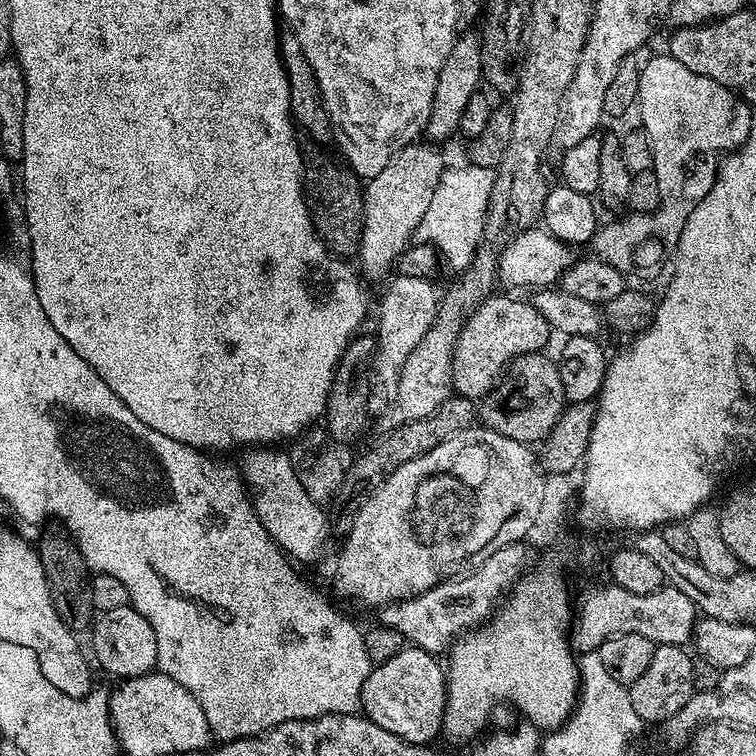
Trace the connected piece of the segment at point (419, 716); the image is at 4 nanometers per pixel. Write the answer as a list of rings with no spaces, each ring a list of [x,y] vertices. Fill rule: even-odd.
[[[405,646],[401,652],[394,654],[390,662],[382,662],[375,665],[372,672],[366,678],[360,695],[360,708],[363,715],[367,716],[382,730],[390,730],[398,738],[402,738],[411,744],[422,744],[425,746],[433,743],[436,735],[441,735],[444,724],[444,702],[448,697],[446,685],[446,672],[433,653],[422,650],[415,646]]]

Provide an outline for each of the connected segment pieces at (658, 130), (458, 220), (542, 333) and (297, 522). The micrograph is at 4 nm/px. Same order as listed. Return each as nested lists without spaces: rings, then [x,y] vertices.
[[[667,54],[654,56],[643,63],[639,76],[637,107],[642,120],[641,129],[650,139],[652,171],[658,180],[658,207],[674,212],[674,222],[684,224],[716,181],[720,156],[737,151],[749,136],[750,126],[754,122],[753,109],[747,101],[734,95],[728,88],[714,82],[712,78],[695,74],[678,59]]]
[[[461,163],[461,168],[445,167],[442,178],[434,190],[434,198],[430,201],[430,207],[426,209],[426,214],[422,222],[418,222],[415,239],[420,244],[432,245],[441,257],[448,259],[448,264],[455,270],[463,270],[471,264],[476,256],[477,248],[481,247],[484,236],[484,228],[488,224],[488,203],[492,187],[496,181],[496,174],[493,169],[474,166],[473,164]]]
[[[493,294],[483,300],[464,321],[462,330],[456,339],[452,351],[452,391],[457,396],[464,396],[473,402],[479,402],[500,383],[507,367],[522,354],[544,352],[547,349],[550,329],[546,319],[527,299],[515,300],[515,295],[499,296]]]
[[[248,450],[243,453],[242,480],[251,493],[250,503],[256,509],[256,516],[262,526],[272,541],[284,551],[285,556],[293,561],[316,560],[328,544],[329,513],[324,513],[324,508],[307,496],[306,490],[298,482],[291,459],[285,453],[283,456],[276,451],[280,450]]]

